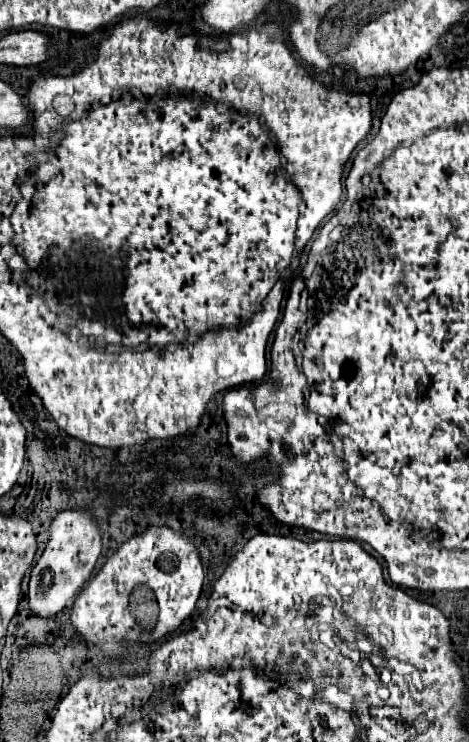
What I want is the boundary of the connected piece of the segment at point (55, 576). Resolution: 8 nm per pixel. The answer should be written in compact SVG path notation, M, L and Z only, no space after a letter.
M61 510L55 514L49 526L49 540L35 568L31 570L29 582L29 608L31 612L47 618L61 612L67 602L81 590L85 580L91 576L95 562L101 554L103 542L101 532L87 510Z

